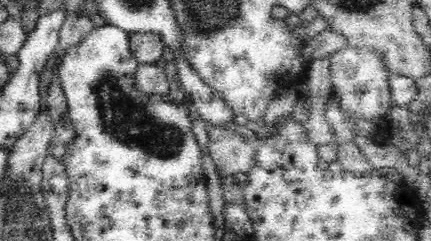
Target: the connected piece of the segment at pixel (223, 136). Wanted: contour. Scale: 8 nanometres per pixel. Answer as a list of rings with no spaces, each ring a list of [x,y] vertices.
[[[207,124],[208,138],[210,142],[206,149],[216,166],[220,179],[230,177],[224,186],[233,186],[233,175],[250,175],[252,168],[258,165],[258,148],[244,141],[244,135],[240,135],[234,128],[216,128]]]

